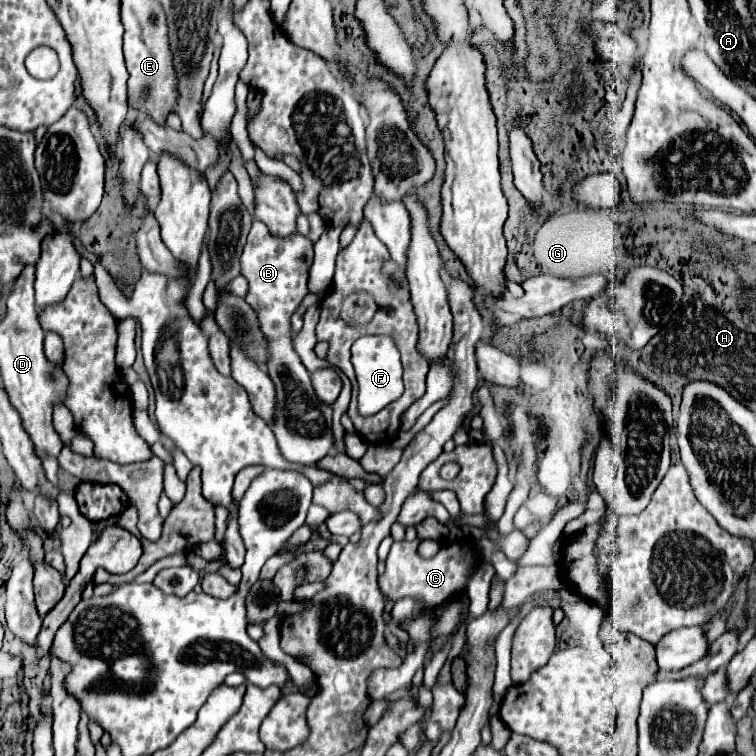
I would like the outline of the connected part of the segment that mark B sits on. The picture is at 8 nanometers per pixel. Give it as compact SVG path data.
M253 220L253 228L247 236L247 244L241 256L241 276L245 276L249 290L245 300L253 306L261 332L267 342L269 358L265 362L267 374L275 384L275 418L271 430L277 438L281 456L293 464L311 466L329 454L333 444L333 410L329 404L321 402L313 390L311 374L303 366L299 354L293 346L291 316L303 304L303 298L309 294L307 278L313 262L313 242L301 234L291 238L271 236L267 226L259 220Z

